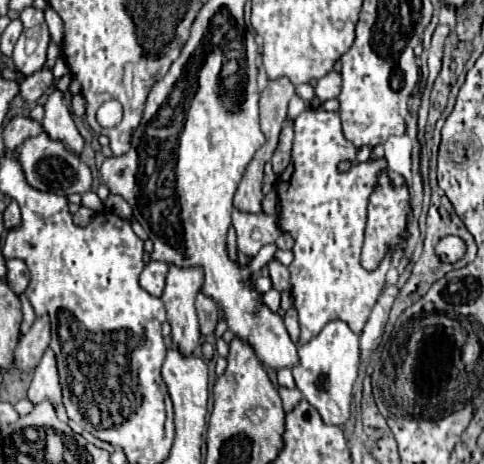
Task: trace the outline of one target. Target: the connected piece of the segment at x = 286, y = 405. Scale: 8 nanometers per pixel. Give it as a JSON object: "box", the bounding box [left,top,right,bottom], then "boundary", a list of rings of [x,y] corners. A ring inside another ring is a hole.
{"box":[279,387,303,411],"boundary":[[[279,387],[279,395],[283,399],[283,409],[285,411],[293,411],[303,397],[299,389],[285,389],[285,387]]]}

